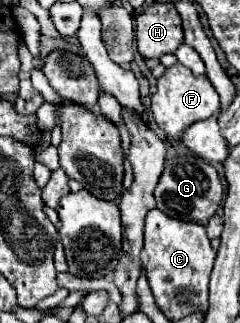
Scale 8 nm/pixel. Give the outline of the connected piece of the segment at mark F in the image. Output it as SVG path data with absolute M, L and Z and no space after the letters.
M177 64L167 68L165 74L157 80L157 92L151 96L151 112L153 112L153 120L165 134L169 134L175 140L181 140L189 124L217 116L219 96L211 86L211 82L207 80L207 76L193 76L189 68Z

